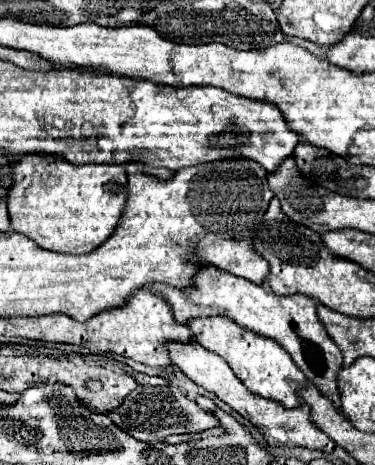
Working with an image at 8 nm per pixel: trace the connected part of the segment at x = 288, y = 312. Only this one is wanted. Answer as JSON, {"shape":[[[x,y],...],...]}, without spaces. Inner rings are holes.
{"shape":[[[202,266],[194,276],[194,284],[186,290],[178,290],[166,284],[148,284],[144,288],[162,296],[170,304],[174,320],[178,322],[188,322],[198,316],[222,314],[232,318],[242,328],[276,340],[290,354],[296,366],[304,372],[306,380],[314,384],[324,396],[328,396],[336,408],[340,408],[336,376],[342,368],[342,352],[334,346],[334,342],[318,322],[316,302],[312,298],[302,294],[276,296],[264,286],[258,286],[246,278],[234,276],[214,266]]]}

